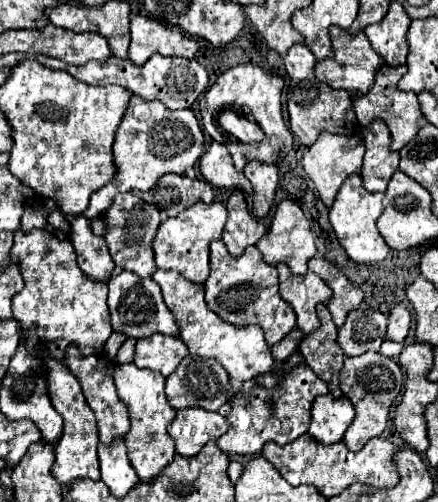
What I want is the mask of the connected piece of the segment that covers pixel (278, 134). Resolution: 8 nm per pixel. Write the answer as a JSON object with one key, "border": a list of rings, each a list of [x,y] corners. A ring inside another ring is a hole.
{"border":[[[239,64],[235,68],[229,68],[227,72],[223,72],[217,82],[203,94],[201,100],[201,122],[205,126],[205,132],[213,138],[221,142],[221,130],[219,130],[219,112],[225,108],[247,108],[251,112],[251,116],[255,118],[255,122],[263,128],[265,132],[265,140],[263,142],[255,142],[255,144],[241,144],[241,142],[229,142],[225,144],[235,168],[239,172],[243,172],[245,164],[249,160],[259,160],[265,164],[277,164],[281,162],[287,152],[293,148],[293,134],[287,130],[285,122],[283,122],[283,114],[281,114],[281,90],[283,90],[283,80],[275,74],[269,74],[265,70],[261,70],[259,66],[253,64]]]}

